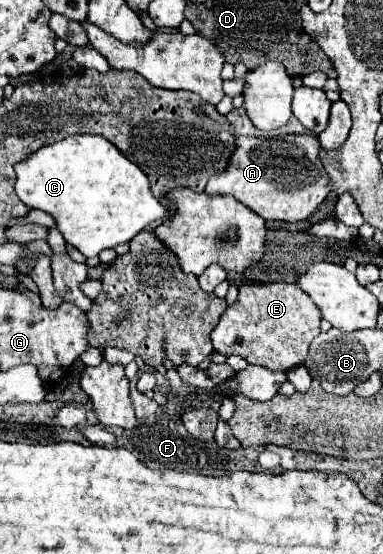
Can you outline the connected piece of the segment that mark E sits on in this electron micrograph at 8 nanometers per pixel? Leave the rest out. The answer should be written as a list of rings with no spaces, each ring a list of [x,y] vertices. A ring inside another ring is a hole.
[[[249,283],[239,287],[239,299],[221,315],[217,327],[211,331],[211,343],[213,351],[225,357],[239,355],[253,365],[265,365],[273,371],[289,371],[305,361],[309,343],[319,335],[319,323],[321,313],[317,313],[317,307],[309,301],[309,295],[301,293],[295,283]]]

